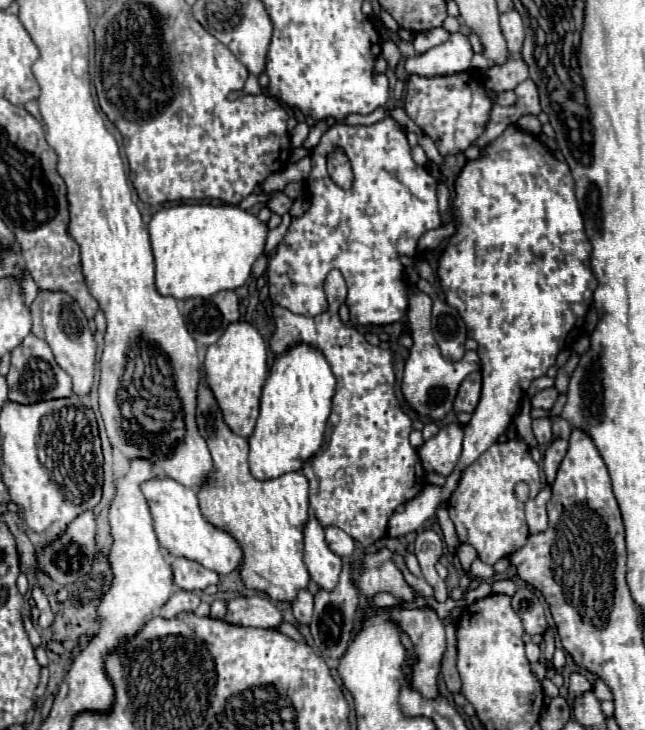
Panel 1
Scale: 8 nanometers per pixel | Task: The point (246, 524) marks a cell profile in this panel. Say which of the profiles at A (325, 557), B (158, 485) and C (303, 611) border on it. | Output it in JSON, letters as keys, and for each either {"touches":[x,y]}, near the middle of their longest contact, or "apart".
{"A":{"touches":[303,548]},"B":{"touches":[221,529]},"C":{"touches":[298,593]}}

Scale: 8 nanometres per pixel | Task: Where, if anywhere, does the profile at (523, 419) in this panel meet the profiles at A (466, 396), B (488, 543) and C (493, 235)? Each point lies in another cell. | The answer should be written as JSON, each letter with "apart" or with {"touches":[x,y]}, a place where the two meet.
{"A":"apart","B":{"touches":[524,441]},"C":{"touches":[517,408]}}

